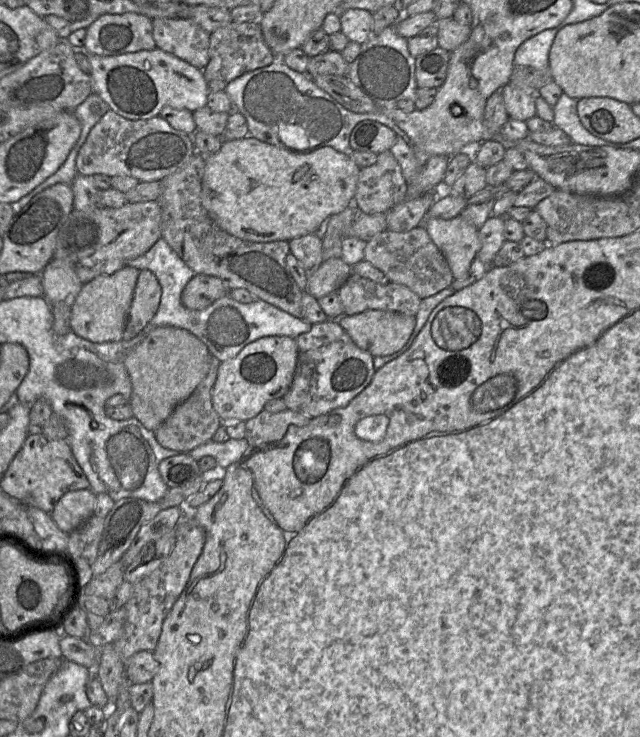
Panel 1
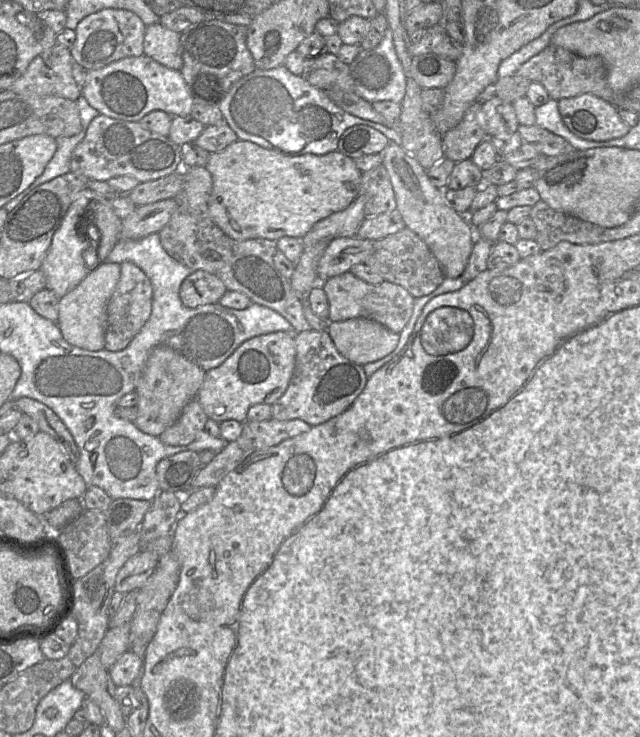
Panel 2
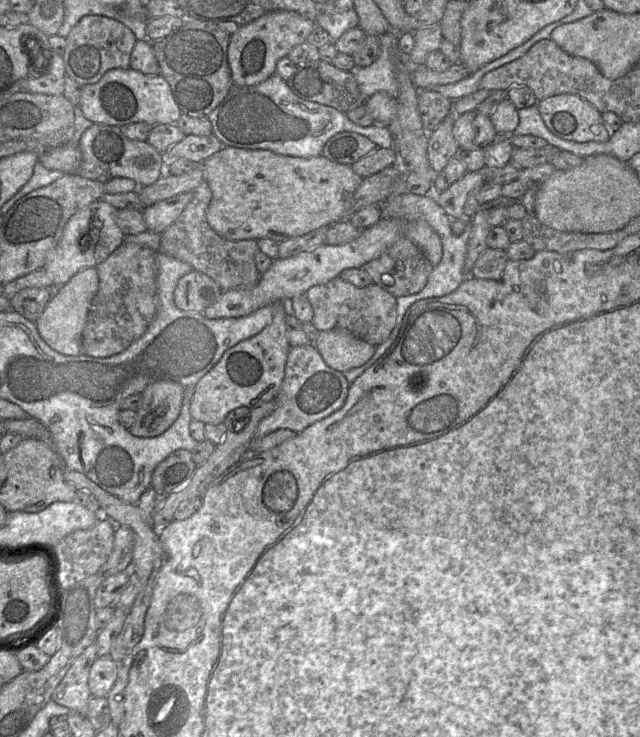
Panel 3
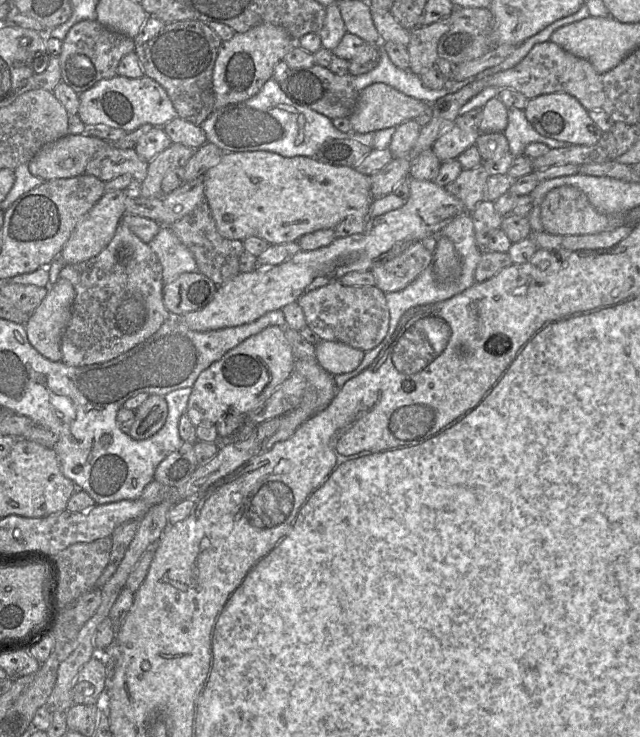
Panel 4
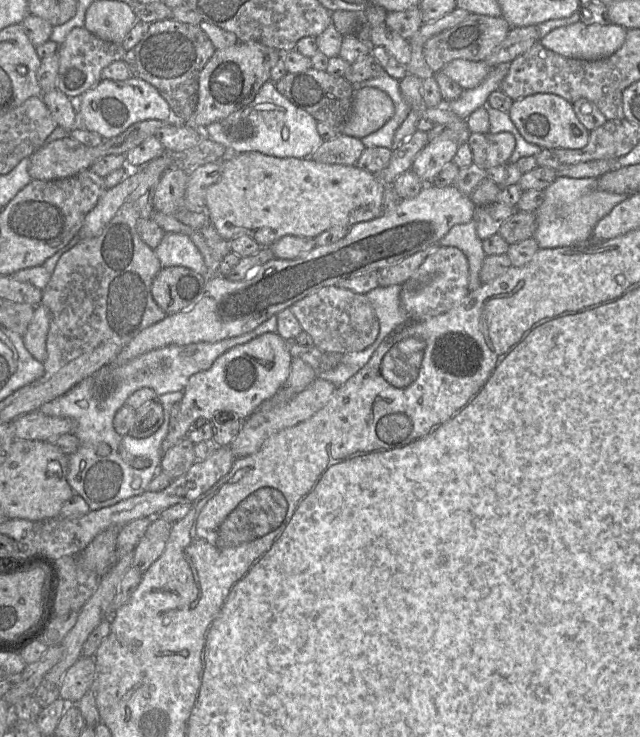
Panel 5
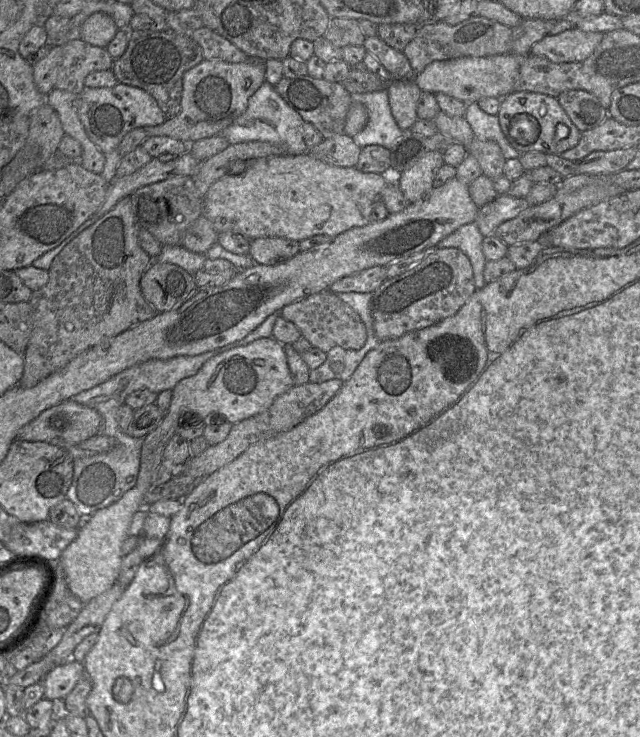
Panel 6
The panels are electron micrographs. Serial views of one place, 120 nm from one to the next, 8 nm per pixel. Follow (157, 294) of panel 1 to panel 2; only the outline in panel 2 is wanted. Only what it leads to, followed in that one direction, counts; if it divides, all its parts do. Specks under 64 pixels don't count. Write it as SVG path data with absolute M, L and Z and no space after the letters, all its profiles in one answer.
M132 262L120 264L120 278L107 304L107 326L104 349L120 351L126 348L147 322L152 311L152 286L145 273Z

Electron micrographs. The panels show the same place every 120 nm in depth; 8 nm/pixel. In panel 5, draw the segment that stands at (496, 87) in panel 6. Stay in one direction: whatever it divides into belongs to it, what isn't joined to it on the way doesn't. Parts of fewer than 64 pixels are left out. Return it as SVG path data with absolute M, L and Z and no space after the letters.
M455 59L447 63L441 70L462 89L471 89L479 85L491 71L485 61Z

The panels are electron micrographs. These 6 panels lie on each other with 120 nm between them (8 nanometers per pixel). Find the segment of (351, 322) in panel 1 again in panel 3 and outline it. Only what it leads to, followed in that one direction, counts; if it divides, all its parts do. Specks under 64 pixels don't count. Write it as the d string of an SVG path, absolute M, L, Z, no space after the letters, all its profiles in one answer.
M343 329L320 331L314 346L324 362L340 372L365 364L376 349Z

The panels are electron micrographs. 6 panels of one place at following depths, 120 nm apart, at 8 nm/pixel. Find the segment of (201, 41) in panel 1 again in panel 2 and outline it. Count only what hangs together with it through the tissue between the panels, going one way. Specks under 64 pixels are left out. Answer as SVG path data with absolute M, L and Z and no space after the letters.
M154 23L146 27L143 42L144 55L167 68L180 70L183 60L180 52L180 33Z

